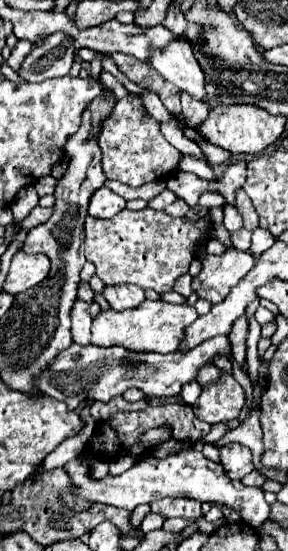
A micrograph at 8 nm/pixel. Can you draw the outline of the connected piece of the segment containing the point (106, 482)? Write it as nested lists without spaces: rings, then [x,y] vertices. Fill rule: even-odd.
[[[182,450],[162,460],[156,456],[146,456],[144,460],[136,462],[124,474],[120,476],[108,474],[104,480],[90,478],[88,462],[81,455],[74,458],[72,462],[68,462],[64,468],[72,478],[72,484],[78,488],[74,494],[64,496],[64,502],[70,510],[86,510],[94,502],[124,508],[124,510],[134,510],[138,504],[150,504],[164,496],[170,496],[170,498],[182,496],[182,498],[194,498],[200,502],[226,504],[242,516],[242,522],[252,524],[254,528],[258,528],[270,514],[270,506],[264,500],[262,488],[244,486],[240,480],[228,480],[222,464],[208,460],[200,450]]]

